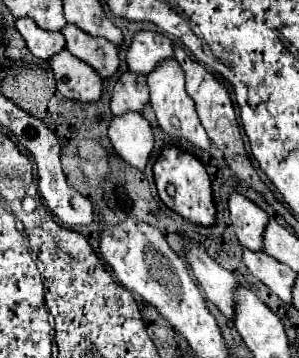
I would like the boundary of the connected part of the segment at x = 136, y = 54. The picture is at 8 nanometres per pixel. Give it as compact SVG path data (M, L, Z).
M151 30L137 32L125 54L129 70L145 76L165 58L173 58L173 44L167 36Z

